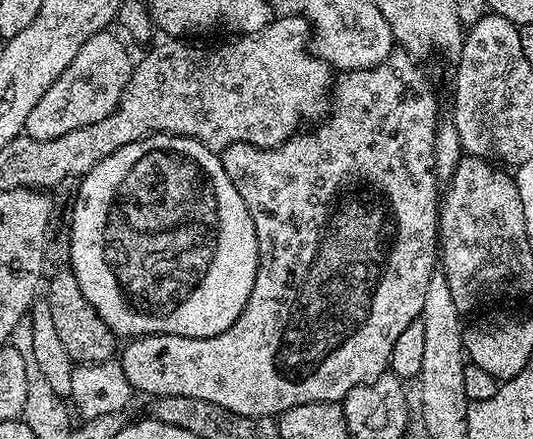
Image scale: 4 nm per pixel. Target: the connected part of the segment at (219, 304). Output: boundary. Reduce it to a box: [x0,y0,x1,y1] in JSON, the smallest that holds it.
[70,133,260,339]

